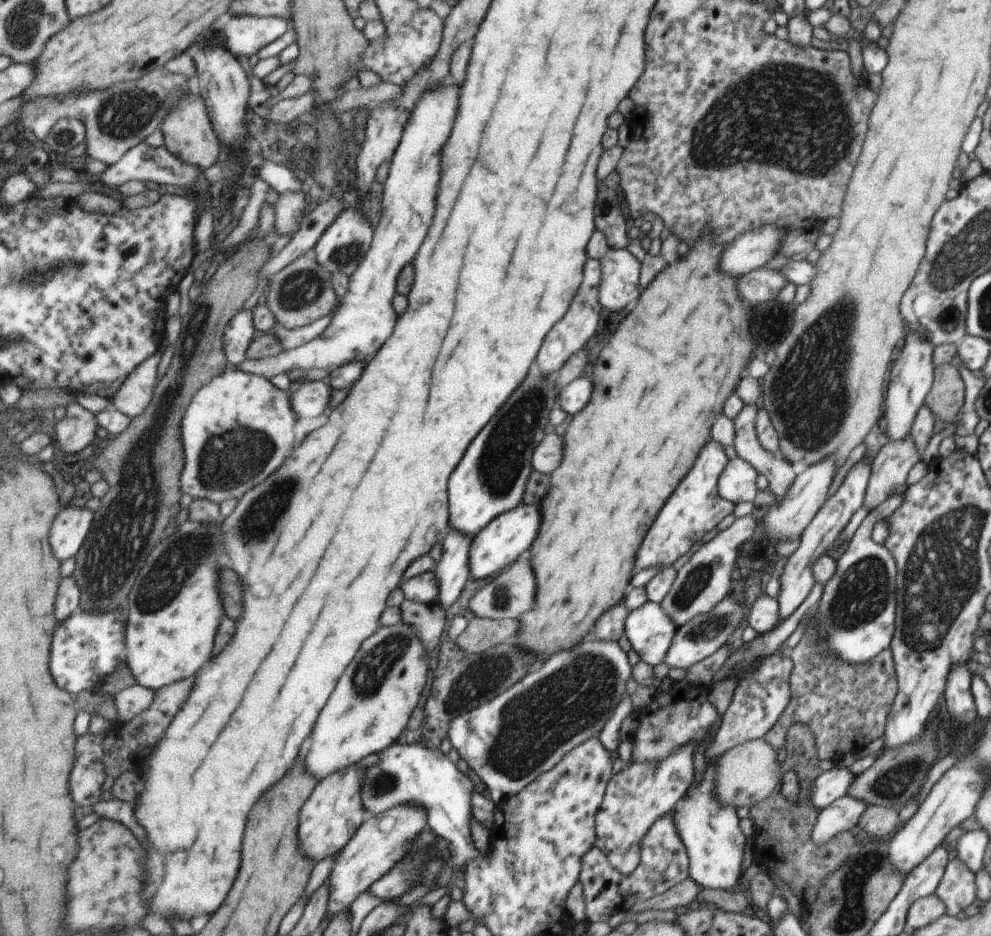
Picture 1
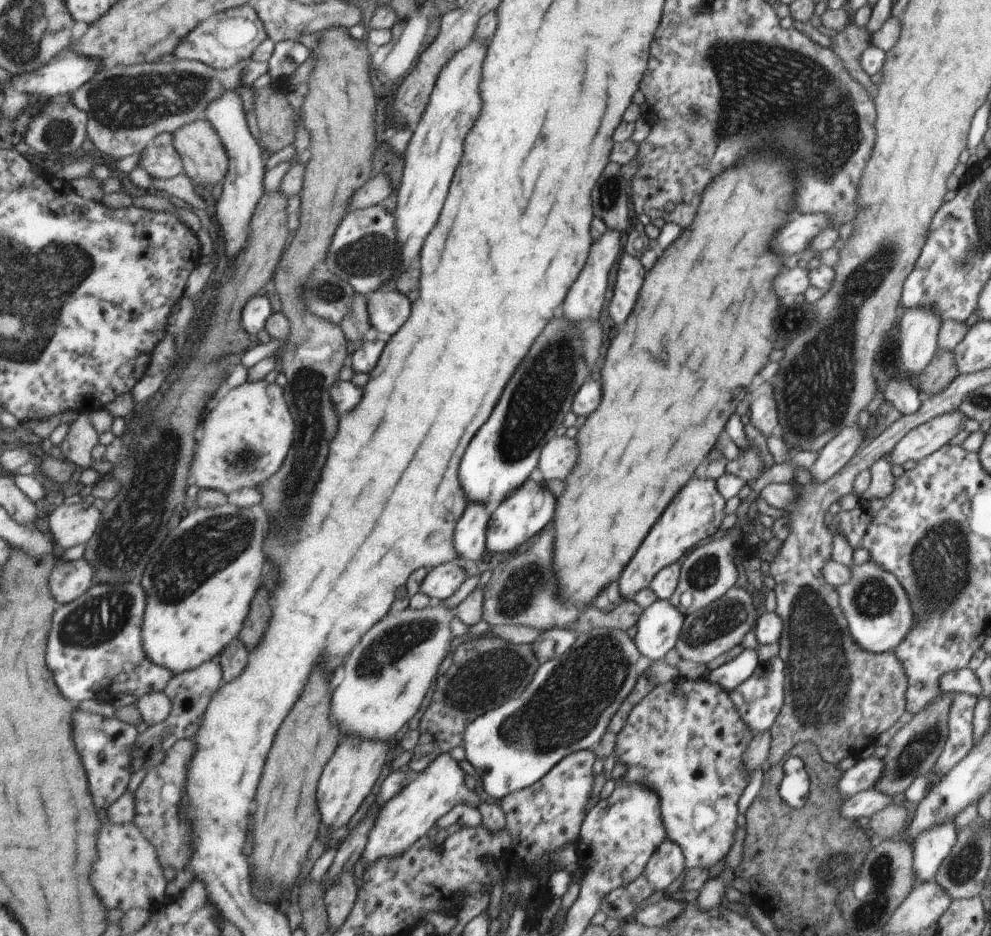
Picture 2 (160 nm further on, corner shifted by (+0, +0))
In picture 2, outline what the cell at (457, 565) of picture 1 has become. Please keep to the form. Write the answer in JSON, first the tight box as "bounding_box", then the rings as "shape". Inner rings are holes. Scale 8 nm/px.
{"bounding_box":[453,501,489,561],"shape":[[[469,501],[465,516],[461,516],[453,535],[457,558],[474,561],[480,558],[486,550],[485,535],[489,517],[483,503]]]}

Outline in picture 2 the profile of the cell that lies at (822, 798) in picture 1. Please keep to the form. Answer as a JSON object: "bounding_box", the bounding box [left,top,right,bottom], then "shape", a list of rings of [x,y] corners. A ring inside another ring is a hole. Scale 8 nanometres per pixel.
{"bounding_box":[836,757,884,798],"shape":[[[875,757],[857,761],[854,766],[842,772],[836,784],[837,792],[848,798],[856,792],[870,789],[880,779],[884,766],[884,760]]]}

